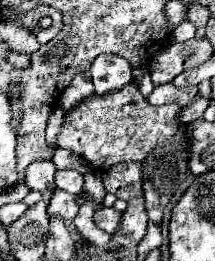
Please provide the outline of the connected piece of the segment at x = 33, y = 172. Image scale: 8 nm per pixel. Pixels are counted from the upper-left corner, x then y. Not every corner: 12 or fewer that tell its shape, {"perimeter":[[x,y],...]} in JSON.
{"perimeter":[[53,160],[27,166],[25,182],[39,192],[55,190]]}

